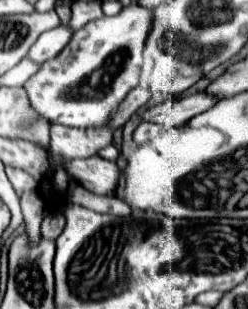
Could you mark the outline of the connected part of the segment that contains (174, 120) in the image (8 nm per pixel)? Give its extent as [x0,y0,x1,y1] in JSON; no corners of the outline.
[141,92,217,128]

